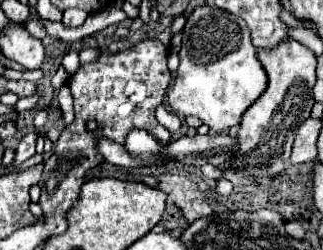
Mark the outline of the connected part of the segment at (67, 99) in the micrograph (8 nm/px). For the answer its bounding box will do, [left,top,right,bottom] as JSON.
[57,84,73,124]

